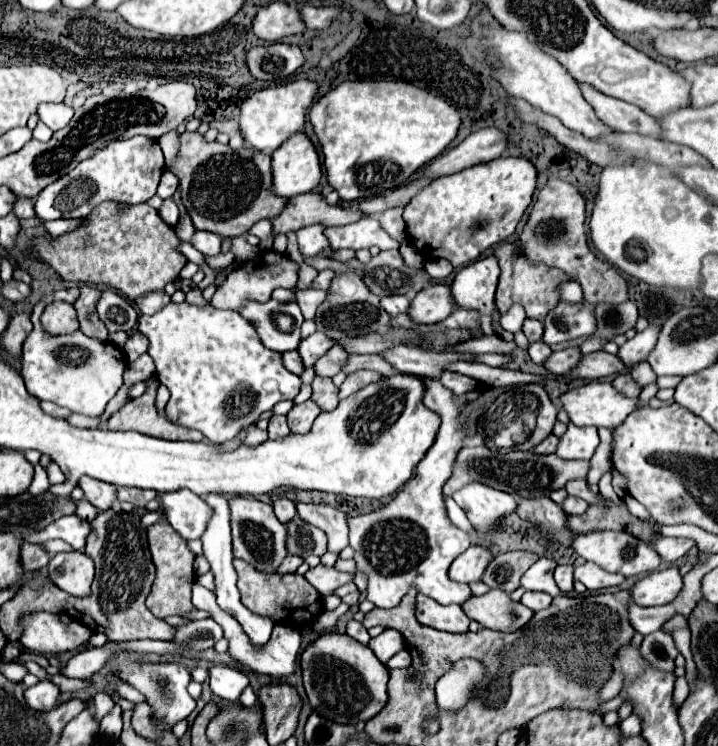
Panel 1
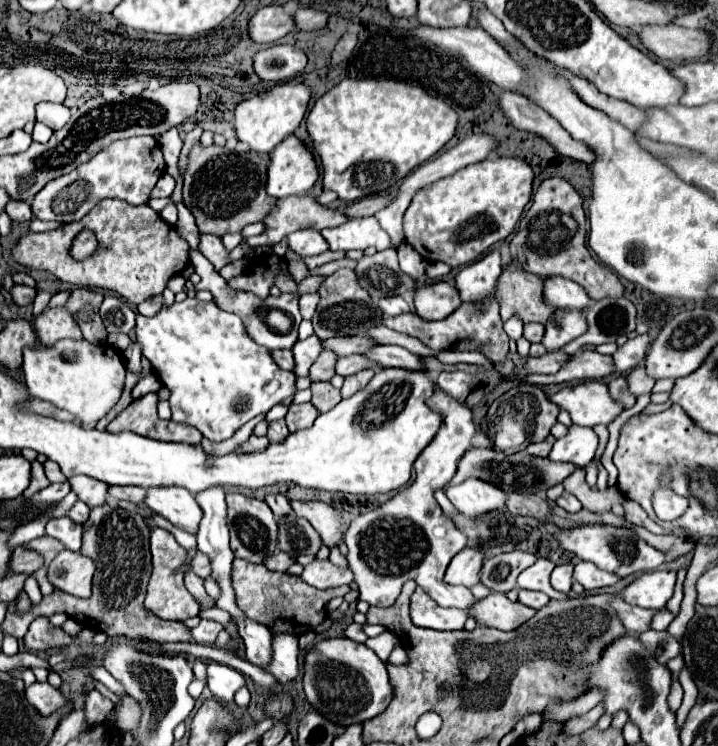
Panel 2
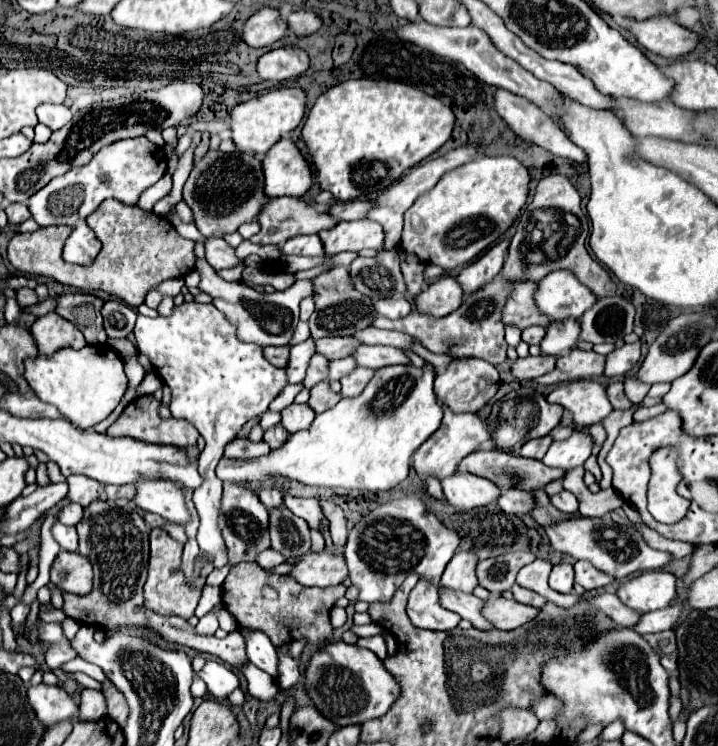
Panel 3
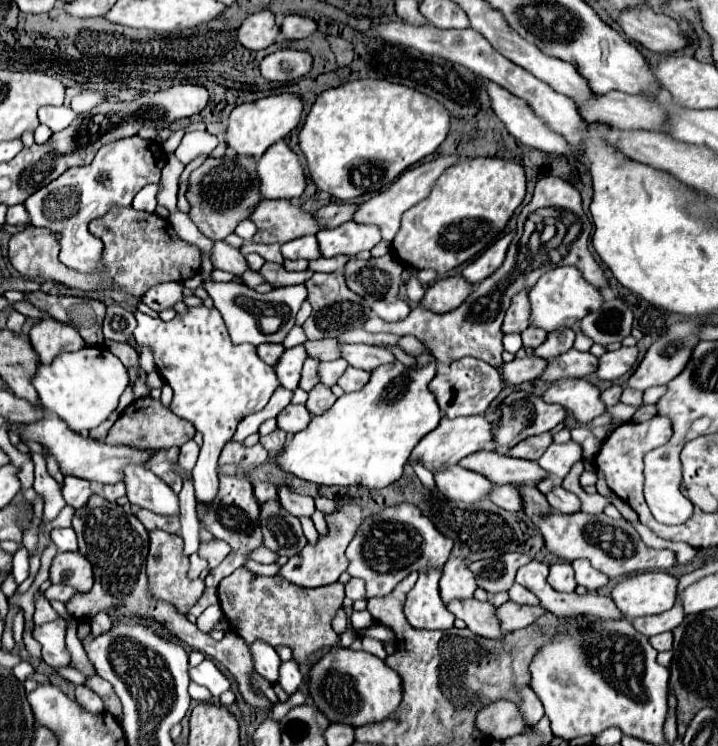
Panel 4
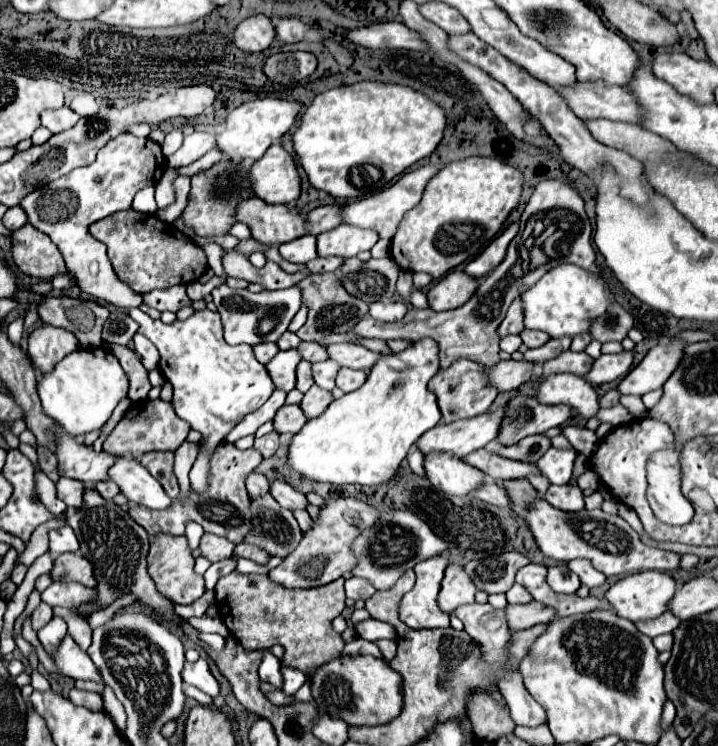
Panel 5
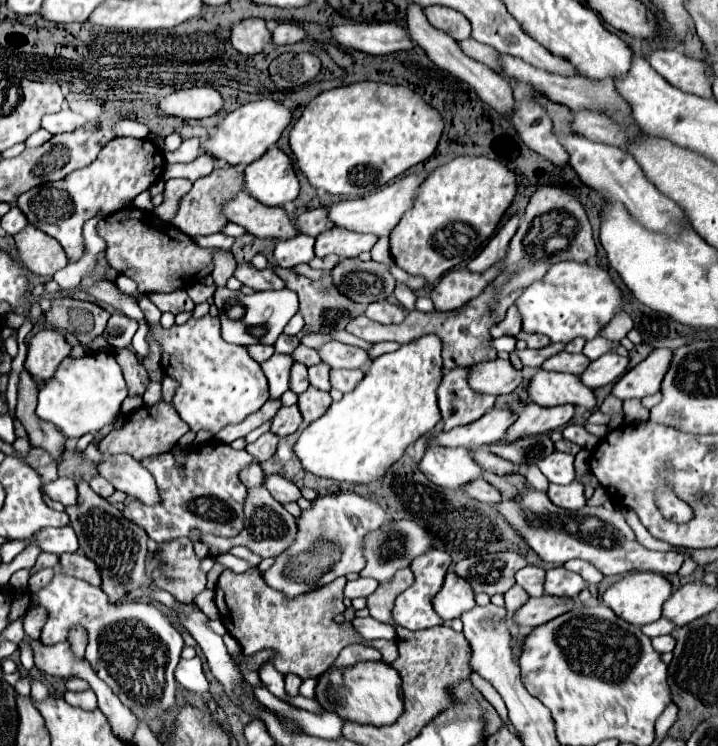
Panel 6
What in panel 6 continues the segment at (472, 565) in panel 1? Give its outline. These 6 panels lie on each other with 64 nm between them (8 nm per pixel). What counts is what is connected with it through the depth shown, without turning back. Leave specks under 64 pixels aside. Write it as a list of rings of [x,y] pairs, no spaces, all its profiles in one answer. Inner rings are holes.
[[[448,570],[442,590],[434,596],[434,610],[448,624],[450,620],[458,618],[462,612],[470,610],[472,606],[476,606],[472,586],[464,578],[456,576],[456,572]]]

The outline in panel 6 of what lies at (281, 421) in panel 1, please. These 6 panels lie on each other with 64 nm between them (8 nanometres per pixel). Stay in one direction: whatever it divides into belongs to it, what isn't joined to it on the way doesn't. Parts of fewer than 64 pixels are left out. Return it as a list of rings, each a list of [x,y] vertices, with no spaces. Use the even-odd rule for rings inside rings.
[[[266,432],[266,434],[264,434],[264,436],[260,436],[256,442],[248,444],[248,446],[246,446],[246,450],[248,450],[252,456],[256,456],[260,462],[264,462],[264,460],[272,458],[272,454],[276,452],[278,440],[280,440],[280,438],[278,438],[276,434]]]

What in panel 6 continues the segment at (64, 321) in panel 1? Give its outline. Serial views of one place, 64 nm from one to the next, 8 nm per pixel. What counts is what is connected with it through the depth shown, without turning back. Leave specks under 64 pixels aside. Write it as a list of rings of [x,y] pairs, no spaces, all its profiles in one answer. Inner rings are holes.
[[[40,330],[28,342],[28,358],[24,368],[36,380],[48,380],[54,376],[58,364],[70,354],[72,346],[58,330]]]

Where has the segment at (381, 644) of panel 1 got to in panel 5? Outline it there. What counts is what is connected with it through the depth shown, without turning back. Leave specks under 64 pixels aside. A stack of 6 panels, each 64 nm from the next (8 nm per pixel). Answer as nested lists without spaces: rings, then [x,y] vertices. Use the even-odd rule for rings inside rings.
[[[356,638],[350,644],[344,646],[344,654],[346,656],[358,656],[358,654],[370,654],[374,658],[382,658],[382,652],[378,650],[376,642],[368,642],[364,638]]]

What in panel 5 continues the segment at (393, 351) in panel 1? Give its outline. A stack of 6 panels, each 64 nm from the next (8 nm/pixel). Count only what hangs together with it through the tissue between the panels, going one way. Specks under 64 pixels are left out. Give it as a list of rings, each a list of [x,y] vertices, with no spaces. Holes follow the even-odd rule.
[[[330,344],[328,354],[332,360],[340,362],[342,366],[348,368],[360,368],[360,370],[370,370],[380,358],[380,352],[372,352],[364,348],[362,344]]]

